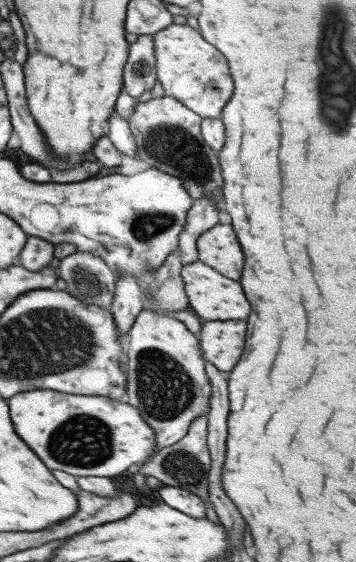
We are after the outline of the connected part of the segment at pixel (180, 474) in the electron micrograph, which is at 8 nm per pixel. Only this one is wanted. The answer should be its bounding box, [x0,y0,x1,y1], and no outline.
[138,415,211,506]

